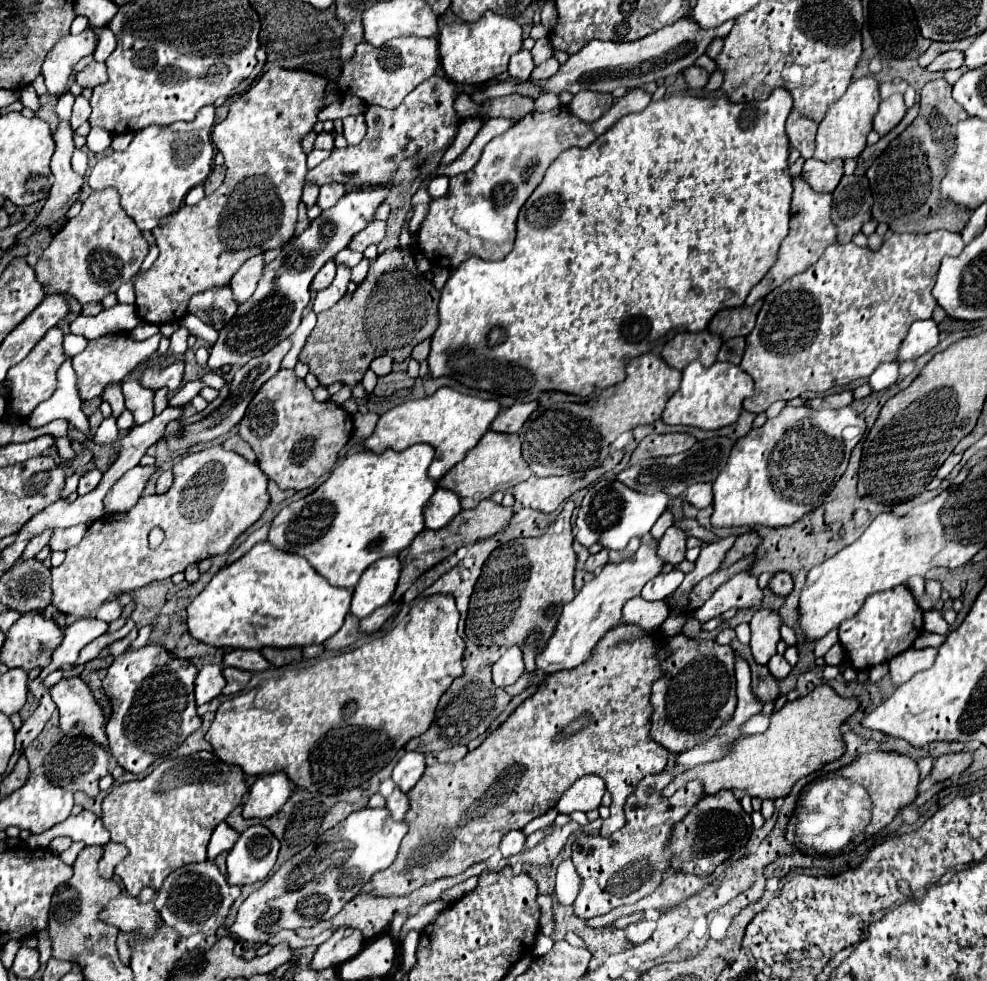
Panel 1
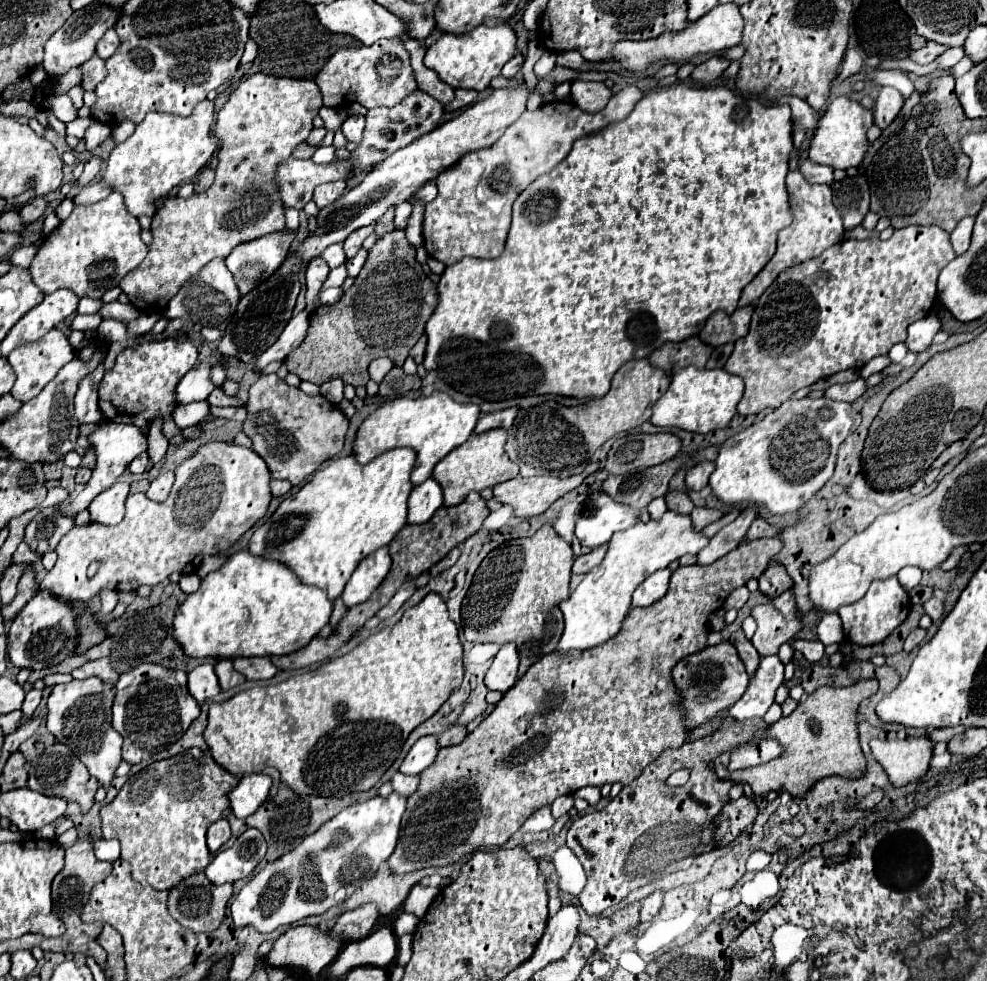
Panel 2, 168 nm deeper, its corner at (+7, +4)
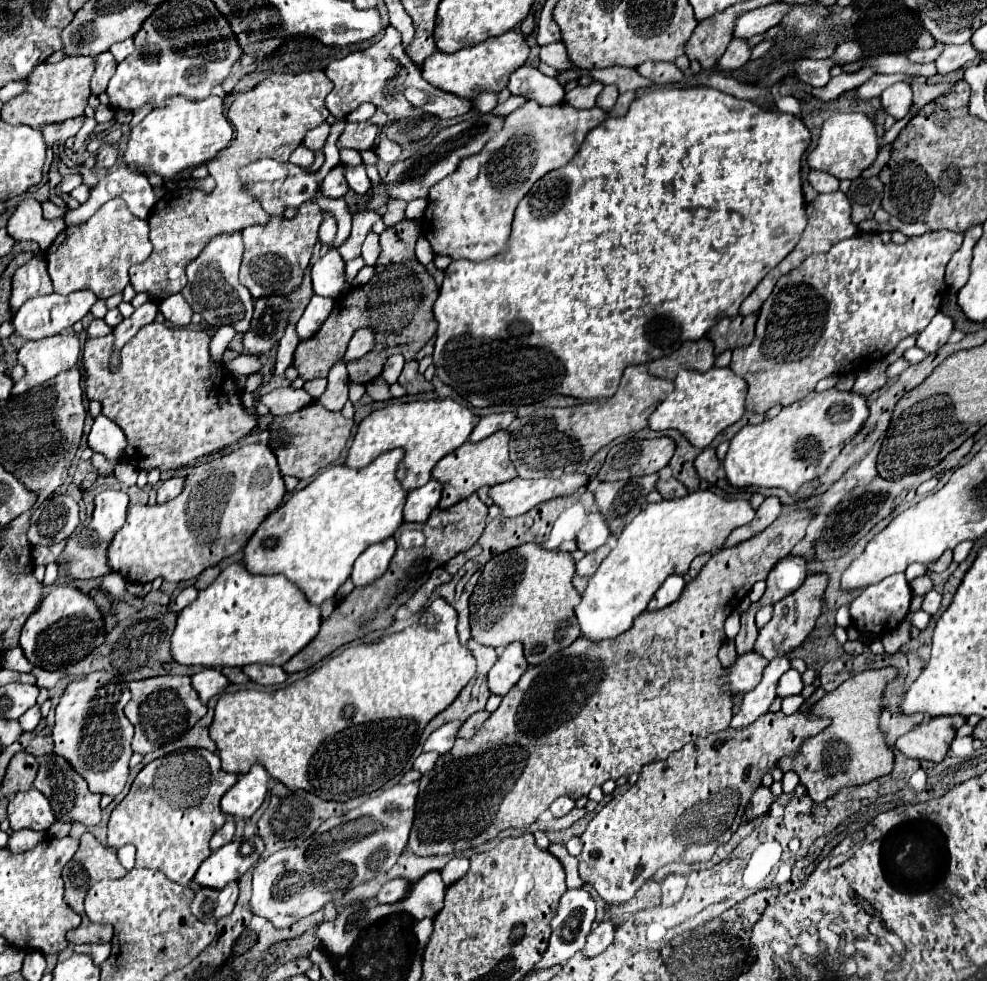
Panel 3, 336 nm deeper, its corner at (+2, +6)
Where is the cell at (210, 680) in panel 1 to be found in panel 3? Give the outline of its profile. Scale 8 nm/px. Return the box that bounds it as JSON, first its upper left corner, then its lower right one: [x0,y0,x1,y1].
[192,669,228,703]

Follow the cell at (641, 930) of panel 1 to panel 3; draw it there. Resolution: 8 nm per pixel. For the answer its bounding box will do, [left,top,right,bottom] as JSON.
[662,873,688,905]

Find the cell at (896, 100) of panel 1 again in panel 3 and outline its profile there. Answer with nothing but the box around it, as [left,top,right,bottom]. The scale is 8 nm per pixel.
[882,83,912,119]

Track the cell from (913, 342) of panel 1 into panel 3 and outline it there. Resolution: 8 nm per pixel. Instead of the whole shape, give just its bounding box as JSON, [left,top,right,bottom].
[916,313,954,353]

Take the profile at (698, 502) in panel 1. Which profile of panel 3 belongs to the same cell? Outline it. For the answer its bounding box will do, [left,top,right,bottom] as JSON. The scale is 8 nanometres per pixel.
[694,447,720,483]

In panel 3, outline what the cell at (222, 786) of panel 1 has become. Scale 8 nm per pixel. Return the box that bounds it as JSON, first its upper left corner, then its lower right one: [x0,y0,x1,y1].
[108,749,238,885]

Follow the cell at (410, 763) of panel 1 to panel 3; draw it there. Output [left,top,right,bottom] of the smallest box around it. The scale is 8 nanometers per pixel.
[424,721,462,755]

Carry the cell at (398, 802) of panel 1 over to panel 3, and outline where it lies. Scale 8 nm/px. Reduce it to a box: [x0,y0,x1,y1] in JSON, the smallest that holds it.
[414,751,438,773]

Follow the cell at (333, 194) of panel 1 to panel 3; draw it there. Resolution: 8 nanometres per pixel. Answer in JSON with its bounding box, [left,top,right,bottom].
[322,167,348,199]

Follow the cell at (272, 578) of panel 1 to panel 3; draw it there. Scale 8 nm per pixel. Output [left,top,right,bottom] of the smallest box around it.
[170,563,320,669]

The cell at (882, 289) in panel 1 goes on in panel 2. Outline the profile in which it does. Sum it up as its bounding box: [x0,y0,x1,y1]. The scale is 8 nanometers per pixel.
[725,225,957,415]

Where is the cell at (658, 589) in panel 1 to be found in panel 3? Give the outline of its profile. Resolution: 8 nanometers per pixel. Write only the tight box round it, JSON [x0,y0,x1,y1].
[648,575,684,611]

